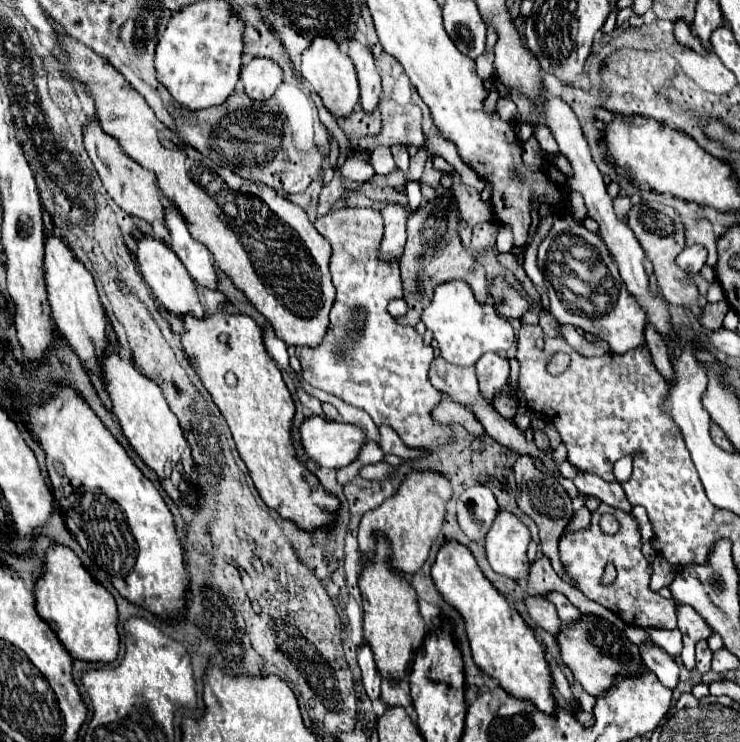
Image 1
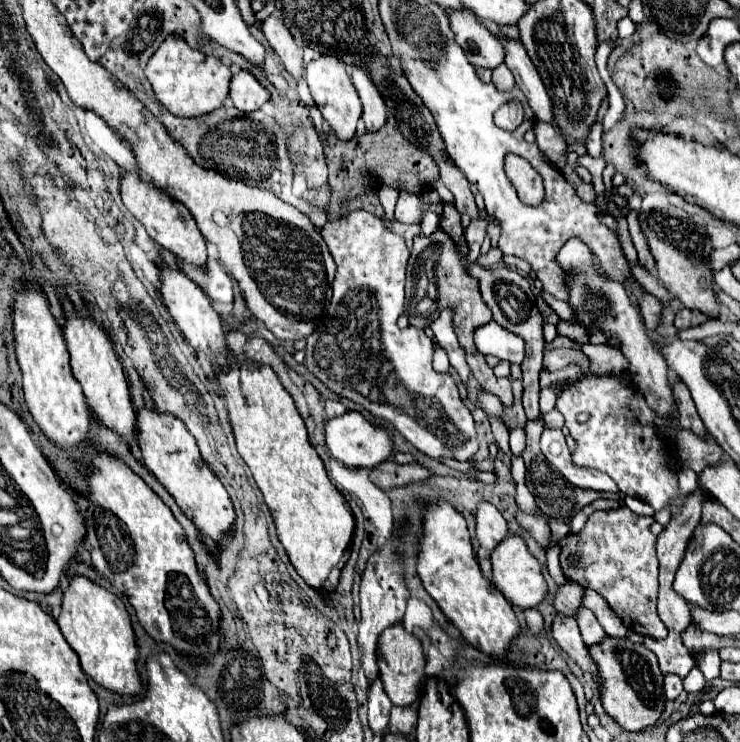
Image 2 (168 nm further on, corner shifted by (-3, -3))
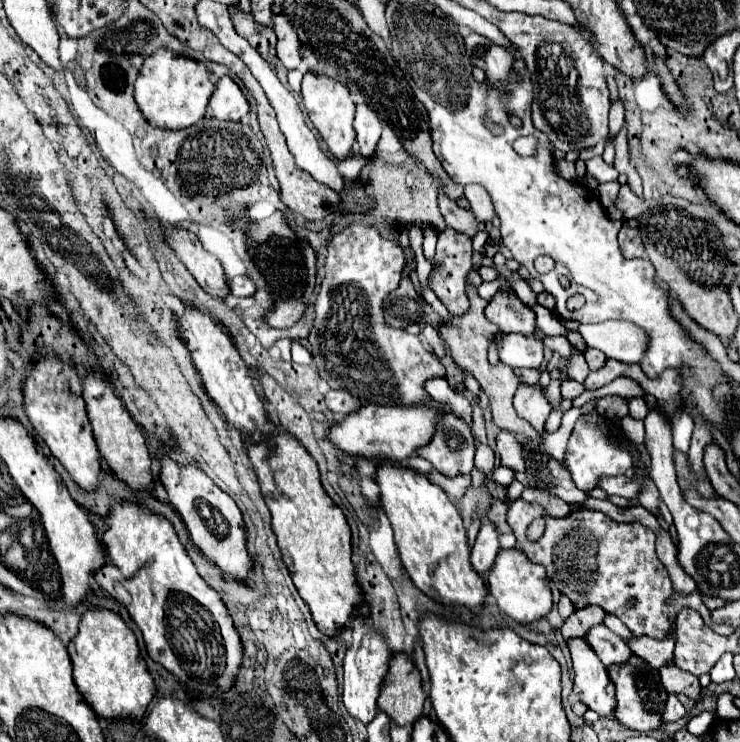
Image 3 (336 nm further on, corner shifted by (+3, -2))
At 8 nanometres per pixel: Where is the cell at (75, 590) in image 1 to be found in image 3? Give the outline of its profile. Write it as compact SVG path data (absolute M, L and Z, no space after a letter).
M99 608L83 612L79 634L69 642L67 650L73 662L73 682L99 718L107 722L139 722L143 718L149 702L157 692L157 686L147 670L145 660L139 658L135 634L125 626L119 614Z

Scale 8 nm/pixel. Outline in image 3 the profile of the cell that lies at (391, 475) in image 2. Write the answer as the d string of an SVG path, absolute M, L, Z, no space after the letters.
M435 470L435 472L429 474L429 478L431 478L433 484L437 484L439 488L443 488L455 502L459 502L463 498L463 494L467 492L467 488L471 486L471 476L469 474L455 476L455 478L447 478L447 476L437 474L437 470Z

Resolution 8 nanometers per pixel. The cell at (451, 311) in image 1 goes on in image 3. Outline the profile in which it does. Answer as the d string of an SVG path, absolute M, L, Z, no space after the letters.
M505 334L499 336L499 358L511 368L539 368L543 364L543 340L535 334Z

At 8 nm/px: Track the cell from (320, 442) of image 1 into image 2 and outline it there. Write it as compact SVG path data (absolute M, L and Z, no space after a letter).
M349 411L341 417L335 417L335 419L329 419L325 423L325 437L327 437L327 447L331 451L331 455L347 465L347 467L363 467L363 469L371 469L375 467L377 463L385 461L391 457L393 453L393 443L391 443L391 437L381 429L381 427L375 427L373 423L369 423L361 413L357 411Z

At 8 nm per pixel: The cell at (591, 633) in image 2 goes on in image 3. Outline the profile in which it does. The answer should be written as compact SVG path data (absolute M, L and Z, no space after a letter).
M595 626L595 630L591 630L591 634L587 634L587 642L593 646L595 654L607 668L613 664L619 666L633 656L629 644L605 626Z

